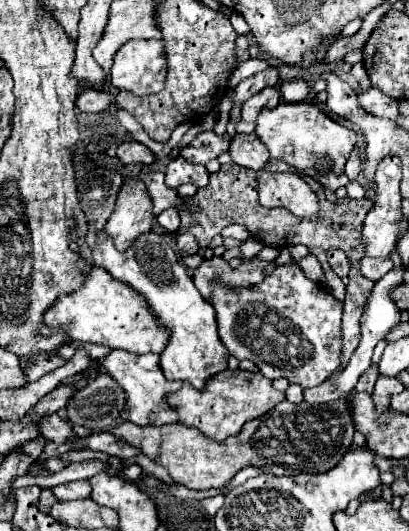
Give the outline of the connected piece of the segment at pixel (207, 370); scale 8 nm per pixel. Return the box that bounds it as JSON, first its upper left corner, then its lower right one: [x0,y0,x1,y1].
[85,221,229,389]

